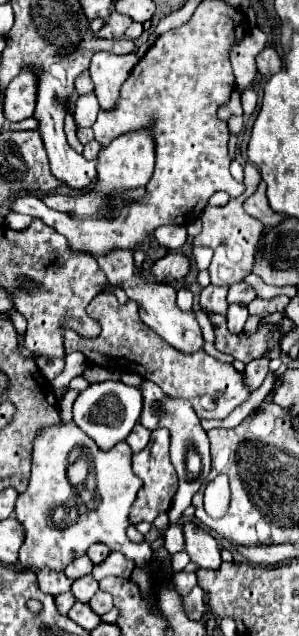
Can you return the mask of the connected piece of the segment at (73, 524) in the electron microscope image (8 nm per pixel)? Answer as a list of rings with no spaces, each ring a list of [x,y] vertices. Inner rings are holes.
[[[60,421],[38,431],[32,443],[32,469],[30,483],[16,501],[16,519],[26,529],[26,539],[20,549],[20,563],[24,569],[38,571],[50,567],[64,571],[72,559],[86,553],[92,543],[104,543],[110,551],[120,551],[138,567],[146,567],[152,561],[152,549],[148,543],[132,543],[126,537],[128,511],[142,487],[140,479],[130,467],[132,451],[126,441],[120,441],[110,451],[98,449],[98,445],[74,423]],[[84,459],[88,465],[86,479],[74,485],[68,477],[68,467]]]

